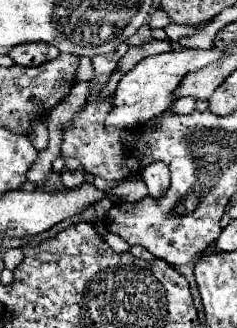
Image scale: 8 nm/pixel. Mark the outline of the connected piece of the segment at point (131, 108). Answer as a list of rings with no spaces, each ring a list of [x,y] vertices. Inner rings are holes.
[[[172,50],[158,56],[148,56],[146,60],[140,60],[128,74],[122,76],[118,82],[118,90],[112,96],[112,110],[108,112],[106,126],[116,128],[140,128],[146,120],[162,114],[172,102],[174,102],[174,90],[178,88],[180,80],[188,72],[196,72],[210,62],[218,60],[218,50]]]

